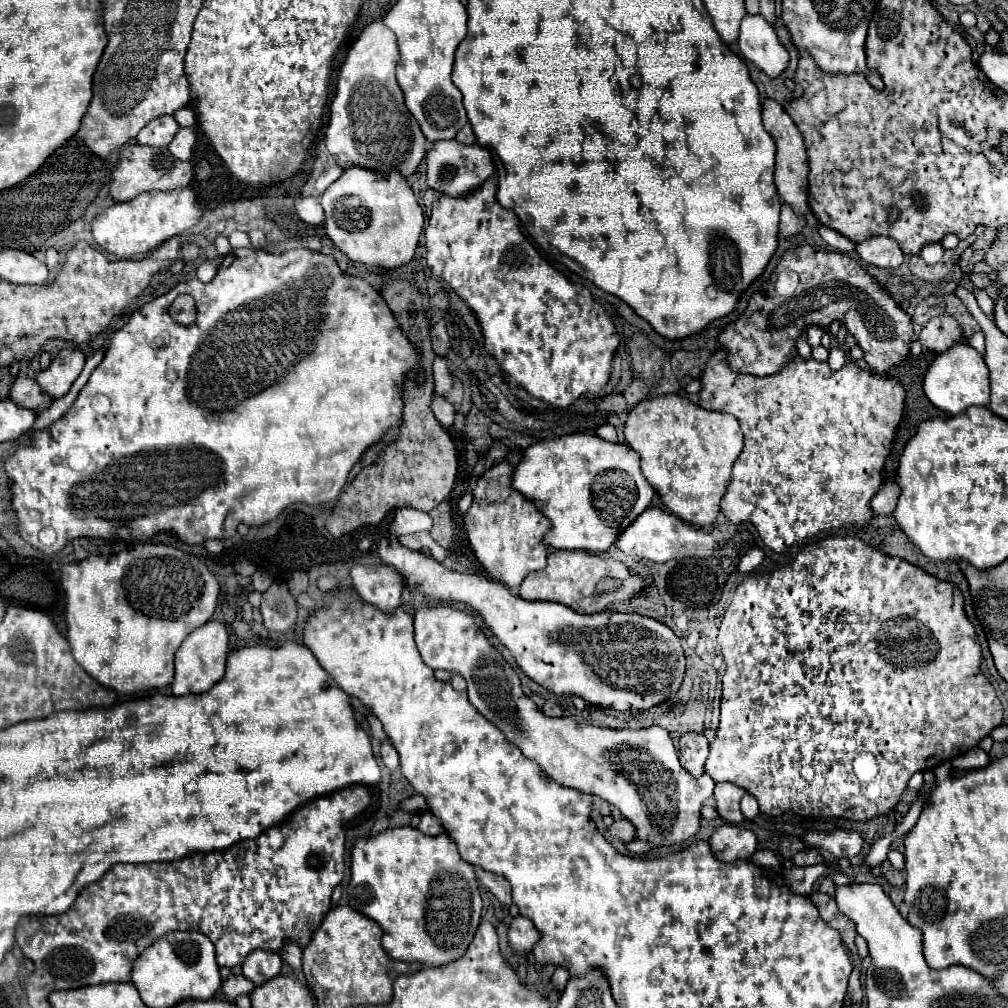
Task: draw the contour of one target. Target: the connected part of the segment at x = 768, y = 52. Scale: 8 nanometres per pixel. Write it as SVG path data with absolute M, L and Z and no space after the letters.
M744 16L738 46L742 56L770 78L780 76L788 68L790 54L780 44L774 28L762 16Z

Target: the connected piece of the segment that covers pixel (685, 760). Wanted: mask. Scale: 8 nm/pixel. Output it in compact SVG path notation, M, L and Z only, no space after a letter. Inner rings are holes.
M688 732L680 738L678 754L680 754L680 764L692 776L700 776L704 772L704 762L708 756L708 740L704 738L704 734Z

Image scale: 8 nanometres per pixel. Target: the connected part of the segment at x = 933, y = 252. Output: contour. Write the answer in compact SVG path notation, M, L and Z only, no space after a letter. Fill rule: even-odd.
M926 244L926 248L922 248L920 252L920 258L926 262L926 264L936 264L944 254L944 248L940 244Z

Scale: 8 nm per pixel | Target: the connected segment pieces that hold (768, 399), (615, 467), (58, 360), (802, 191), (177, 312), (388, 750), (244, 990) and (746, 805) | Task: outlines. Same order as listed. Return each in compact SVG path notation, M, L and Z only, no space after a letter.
M714 350L714 353L708 359L700 379L701 389L699 392L698 404L704 410L716 410L716 412L728 412L732 416L738 418L740 428L744 432L744 449L735 461L732 468L732 480L728 484L728 492L722 498L722 512L724 516L732 522L732 524L752 524L762 542L774 550L774 552L782 552L786 548L790 548L792 544L800 544L806 542L814 536L818 536L820 532L828 532L828 530L838 530L838 528L846 528L846 530L866 530L866 526L870 524L874 512L870 512L870 500L872 496L878 492L880 484L882 484L882 470L884 470L884 462L888 458L888 454L892 452L894 446L894 436L898 430L898 424L902 420L902 412L904 412L904 388L896 378L882 378L874 372L862 370L860 366L856 366L854 362L846 362L842 366L842 370L834 372L828 362L818 362L814 358L804 360L798 352L772 376L754 376L751 374L742 374L731 370L727 364L727 354L723 350Z
M566 434L558 438L542 440L528 446L518 466L514 466L512 488L524 498L532 500L536 508L550 520L550 530L544 534L544 544L554 550L582 550L590 554L608 552L616 538L640 516L654 498L654 488L644 480L640 472L640 456L624 446L612 444L590 434Z
M76 346L62 348L52 364L36 374L36 380L52 398L62 398L70 390L72 382L80 376L84 362L86 356Z
M766 100L764 102L764 110L762 110L762 120L764 120L764 128L768 130L768 134L774 138L776 142L776 188L778 194L782 196L782 200L792 206L792 210L798 216L806 216L808 212L808 158L806 158L806 150L804 150L804 142L802 142L802 134L796 128L794 120L790 120L790 116L784 112L784 108L774 102L774 100Z
M188 296L178 298L172 308L170 308L170 316L178 322L178 324L192 324L196 320L196 308L194 308L194 300Z
M384 740L382 742L382 762L384 762L384 766L388 766L390 770L394 770L394 768L398 768L398 752L394 750L394 746L388 742L388 740Z
M230 974L230 976L222 982L222 992L224 992L226 1000L230 1000L230 1002L234 1002L240 994L250 994L252 990L254 990L254 984L252 984L248 978L244 978L242 974L240 974L240 976Z
M744 794L742 796L742 814L744 814L744 820L750 822L754 816L758 816L758 802L754 800L754 796L750 794Z

